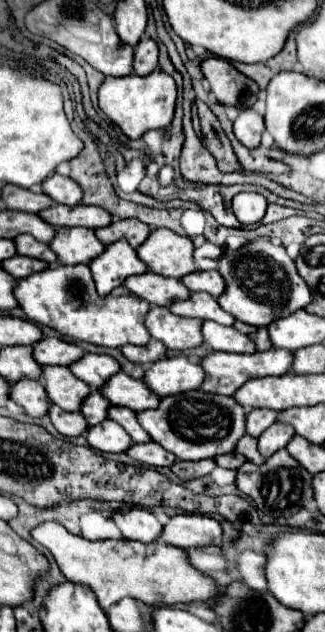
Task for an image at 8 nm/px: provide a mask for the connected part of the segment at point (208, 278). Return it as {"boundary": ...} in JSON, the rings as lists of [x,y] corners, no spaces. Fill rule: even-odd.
{"boundary":[[[208,270],[208,272],[192,272],[180,278],[182,284],[190,290],[190,292],[208,292],[210,296],[220,296],[220,292],[224,290],[224,280],[220,276],[220,272],[216,270]]]}

